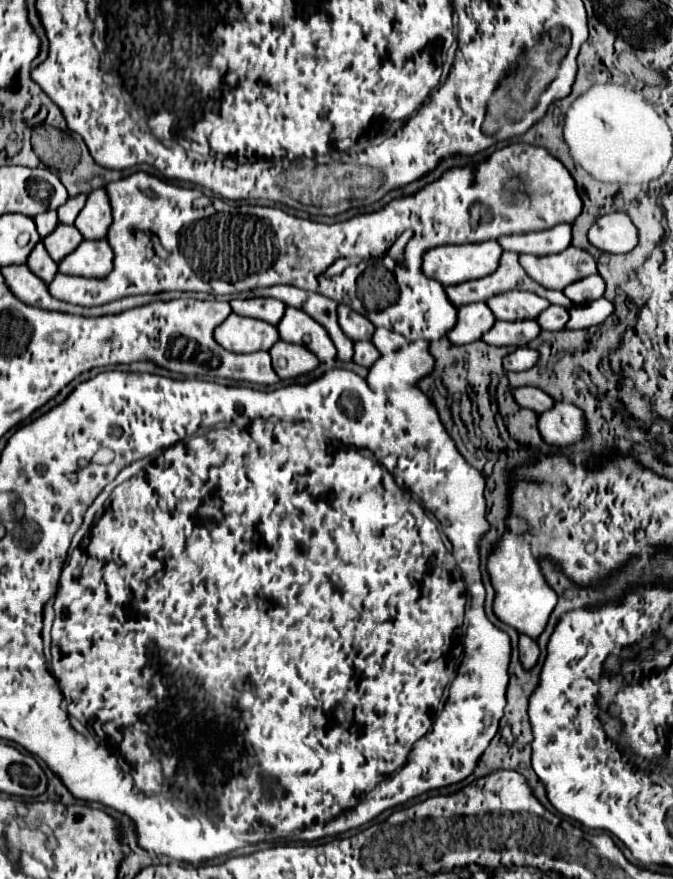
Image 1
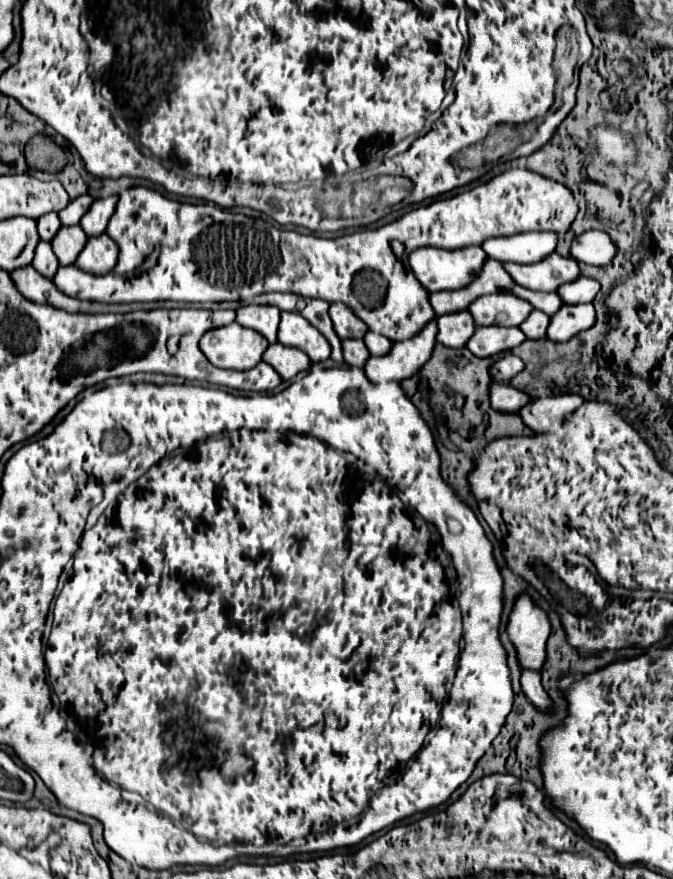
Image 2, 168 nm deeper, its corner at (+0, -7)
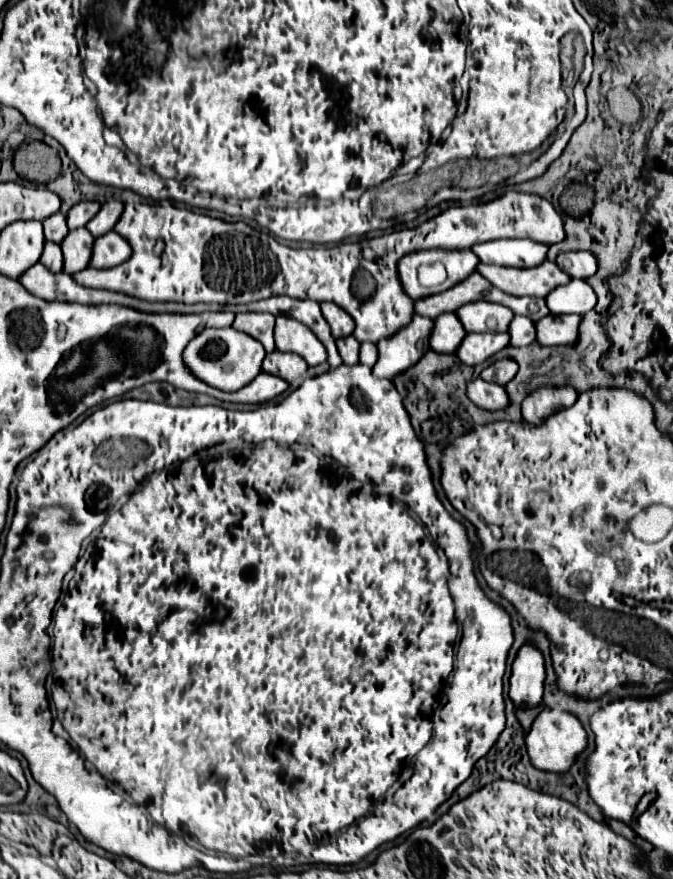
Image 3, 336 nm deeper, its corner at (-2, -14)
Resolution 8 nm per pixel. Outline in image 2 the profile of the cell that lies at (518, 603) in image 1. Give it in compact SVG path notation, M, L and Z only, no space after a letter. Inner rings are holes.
M521 593L515 599L513 611L507 621L507 635L513 641L519 665L525 669L541 669L545 661L545 643L551 633L547 613L535 601Z

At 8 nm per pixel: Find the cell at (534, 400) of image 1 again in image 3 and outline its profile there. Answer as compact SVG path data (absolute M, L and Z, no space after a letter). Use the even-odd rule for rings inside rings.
M473 378L471 382L467 382L467 398L483 410L501 410L505 408L505 404L509 404L503 386L489 384L481 378Z

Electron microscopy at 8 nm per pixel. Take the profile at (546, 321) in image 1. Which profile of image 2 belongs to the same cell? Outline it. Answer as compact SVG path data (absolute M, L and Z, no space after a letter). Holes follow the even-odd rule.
M533 311L529 319L525 321L523 327L519 327L529 339L545 339L547 337L547 327L551 323L551 317L545 315L543 311Z

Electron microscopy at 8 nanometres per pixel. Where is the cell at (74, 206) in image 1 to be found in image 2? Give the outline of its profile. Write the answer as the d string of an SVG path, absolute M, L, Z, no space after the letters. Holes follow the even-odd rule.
M81 195L81 197L69 201L69 205L67 205L63 211L59 211L61 223L63 223L63 225L77 225L79 219L81 219L81 217L87 213L87 209L91 207L91 203L93 203L93 197L91 197L91 195Z

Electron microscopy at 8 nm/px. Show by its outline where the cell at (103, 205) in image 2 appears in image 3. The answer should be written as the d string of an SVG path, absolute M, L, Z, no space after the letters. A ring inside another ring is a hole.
M109 200L109 202L105 202L101 206L101 210L97 212L97 216L93 220L89 220L87 228L89 228L89 232L95 238L99 238L101 234L107 234L109 230L115 228L115 224L117 224L117 220L119 220L121 214L123 214L123 202Z

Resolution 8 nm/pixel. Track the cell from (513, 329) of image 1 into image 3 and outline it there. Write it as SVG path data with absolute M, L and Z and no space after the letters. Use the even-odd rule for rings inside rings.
M467 334L455 354L463 364L475 366L479 362L485 362L505 346L509 346L507 334Z

